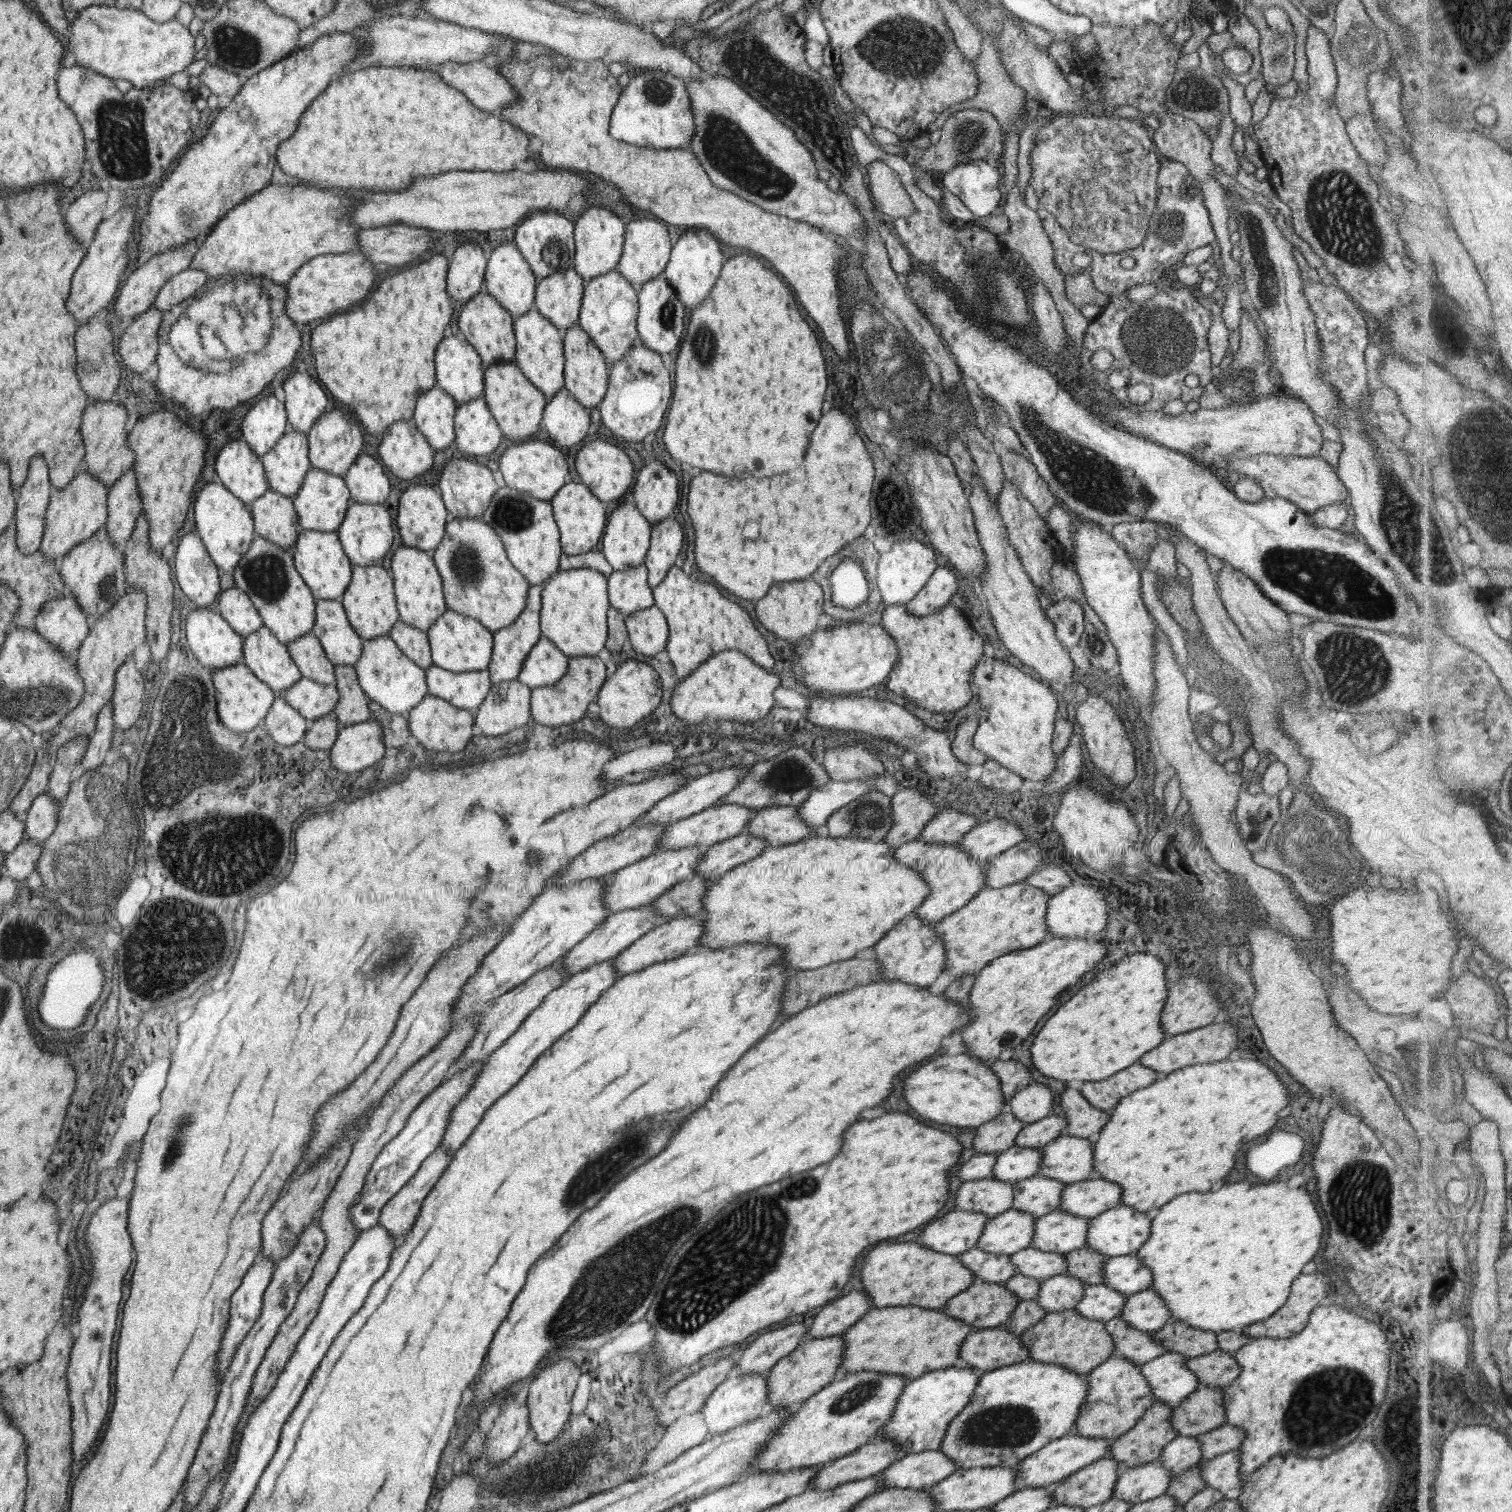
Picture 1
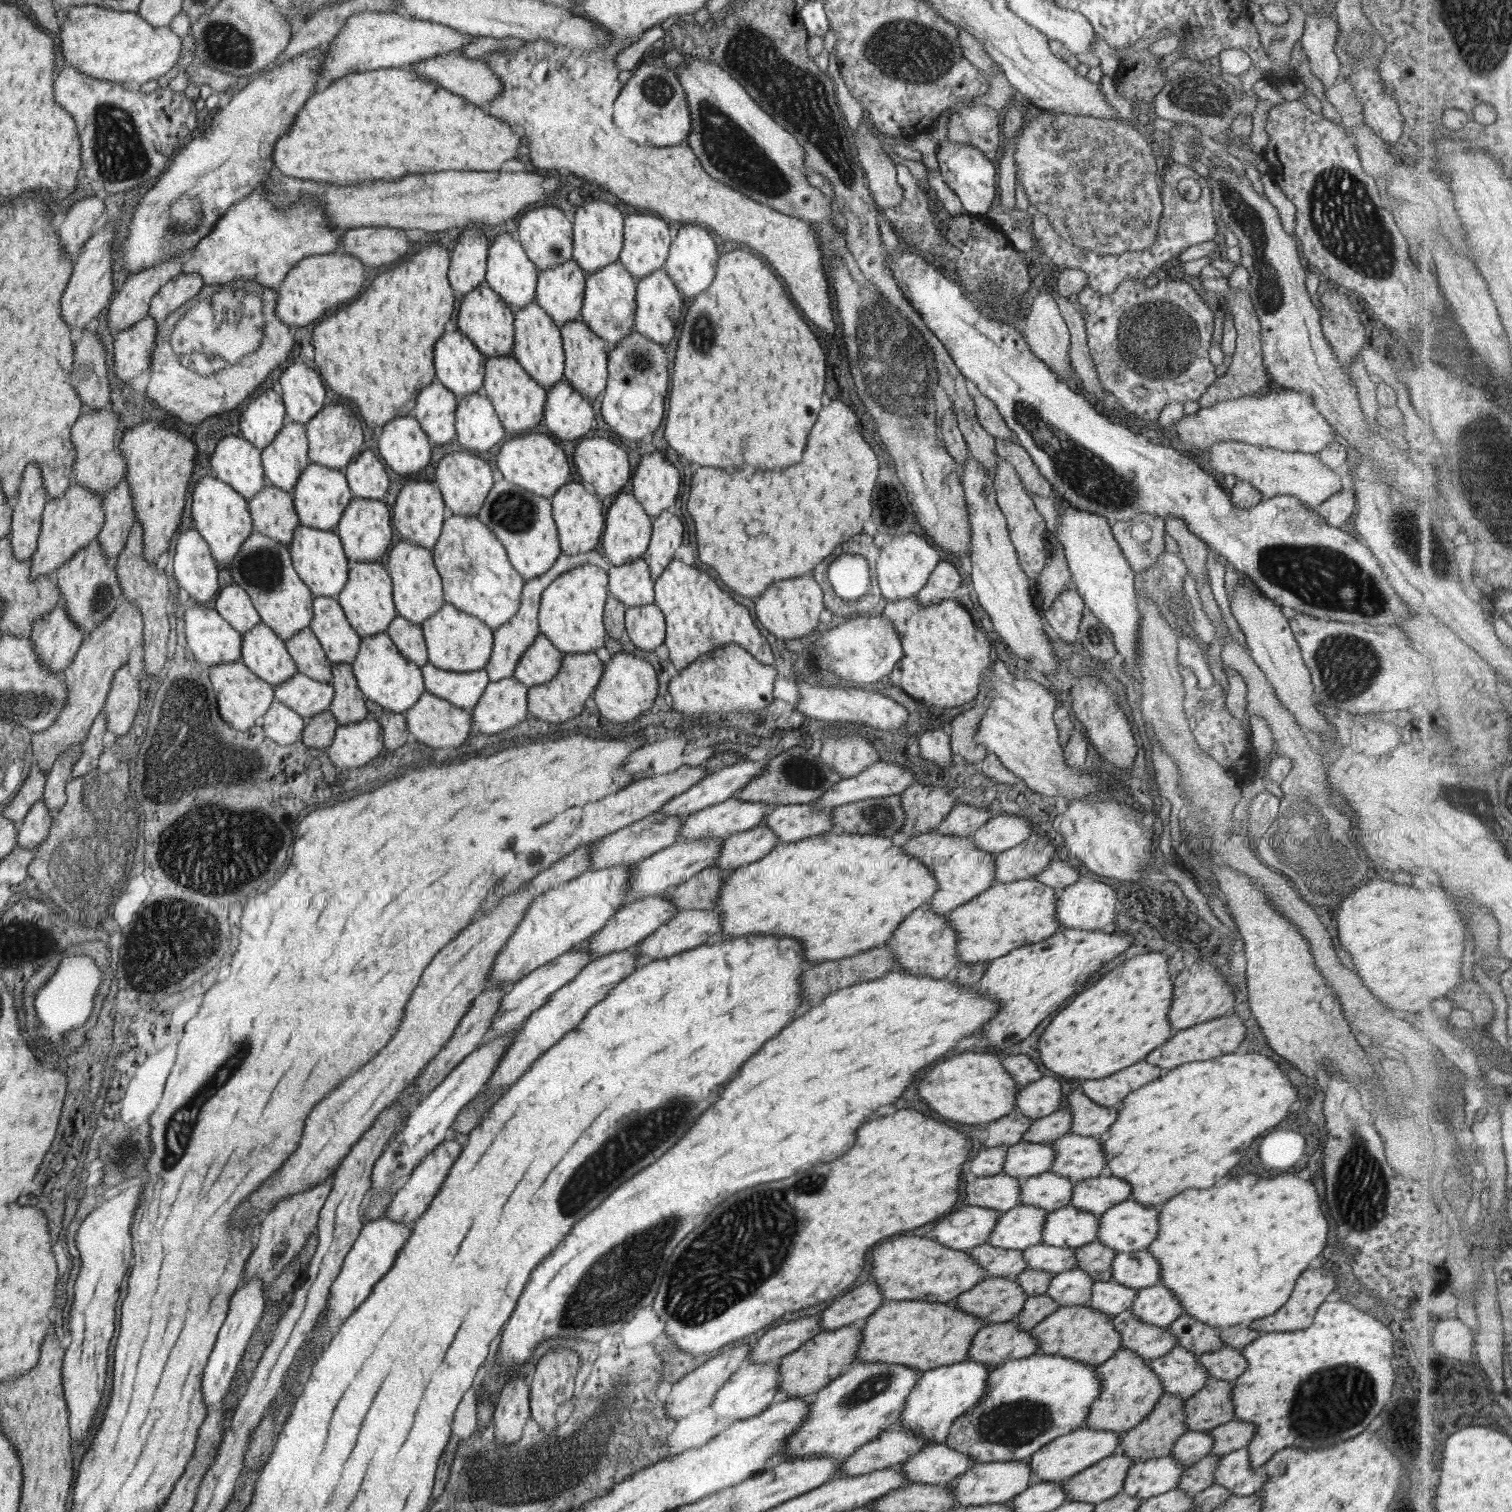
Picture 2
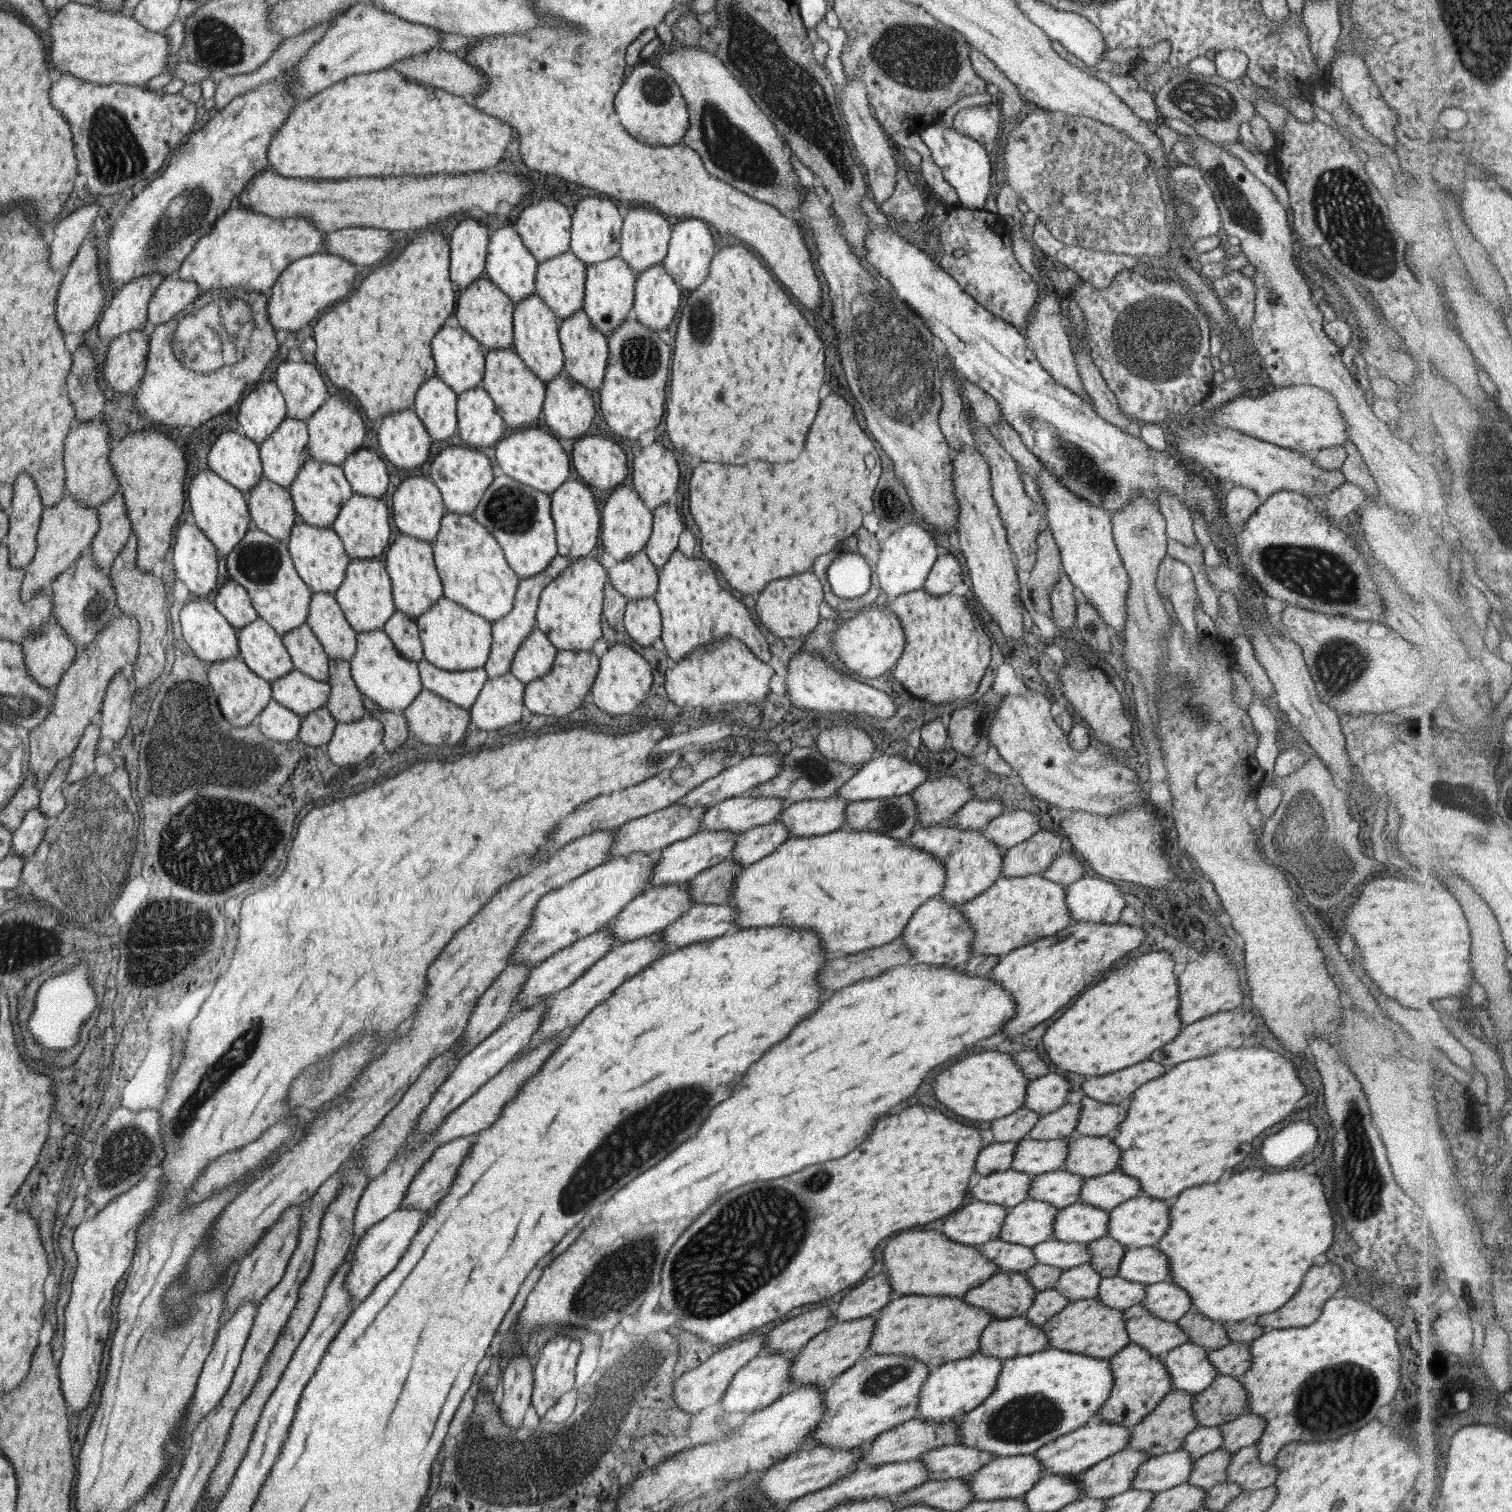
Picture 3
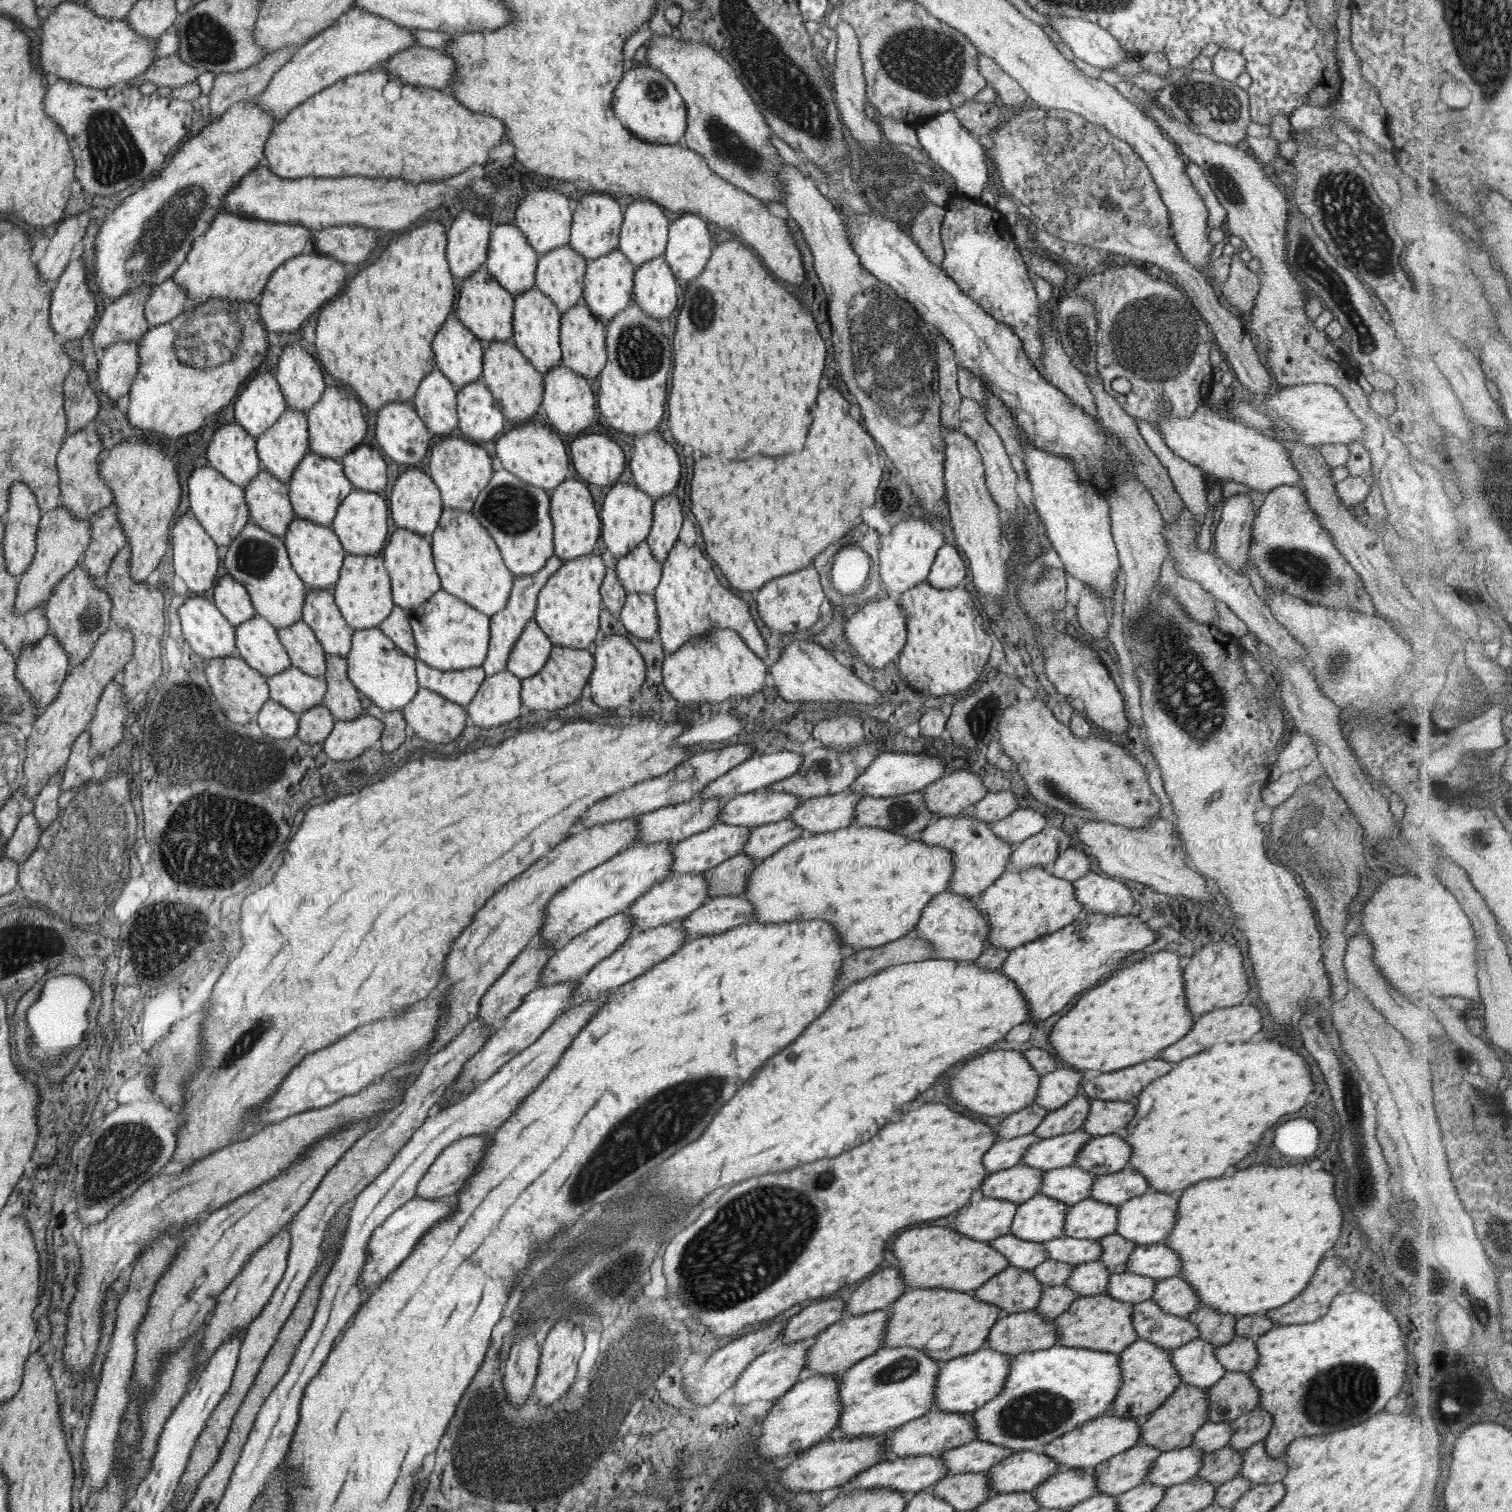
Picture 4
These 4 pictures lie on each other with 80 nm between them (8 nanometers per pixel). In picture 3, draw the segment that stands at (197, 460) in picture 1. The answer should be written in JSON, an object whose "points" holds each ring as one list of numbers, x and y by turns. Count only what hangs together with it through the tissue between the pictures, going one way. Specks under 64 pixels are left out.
{"points":[[137,430,131,432,109,450,109,466,120,484,123,504,137,539,135,568,151,572,153,564,171,544,171,532,181,514,185,458,183,450,163,433]]}

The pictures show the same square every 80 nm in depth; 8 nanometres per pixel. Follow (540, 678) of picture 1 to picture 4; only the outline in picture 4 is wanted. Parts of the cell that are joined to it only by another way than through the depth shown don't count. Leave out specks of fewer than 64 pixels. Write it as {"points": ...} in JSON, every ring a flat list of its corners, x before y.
{"points":[[530,620,509,653,506,670,517,678,532,677,544,668,551,656,552,645,537,623]]}

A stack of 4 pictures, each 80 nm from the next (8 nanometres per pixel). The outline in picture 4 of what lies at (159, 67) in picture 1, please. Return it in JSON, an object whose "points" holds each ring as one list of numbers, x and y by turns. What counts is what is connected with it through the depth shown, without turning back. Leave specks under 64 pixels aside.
{"points":[[63,2,57,5,55,9,49,10,45,20,41,20,39,29,41,30,41,39,39,40,41,70,45,70,45,74,49,74,49,72,57,74,59,80,69,80,69,82,83,87,107,89,108,87,127,84,132,78,145,72,156,58,156,55,153,54,156,39,138,35,131,30,125,19,97,18,91,10,87,10,81,3]]}

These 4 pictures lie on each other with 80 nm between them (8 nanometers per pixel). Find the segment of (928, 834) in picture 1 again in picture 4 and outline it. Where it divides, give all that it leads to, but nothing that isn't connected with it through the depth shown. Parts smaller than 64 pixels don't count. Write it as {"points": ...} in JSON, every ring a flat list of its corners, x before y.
{"points":[[1010,791,987,792,963,813,969,818,992,823,1017,809,1017,801]]}

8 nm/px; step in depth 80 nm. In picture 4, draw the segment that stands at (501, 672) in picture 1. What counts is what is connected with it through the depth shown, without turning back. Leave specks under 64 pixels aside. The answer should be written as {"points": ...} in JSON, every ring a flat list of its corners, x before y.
{"points":[[554,554,548,558,542,569,536,573,515,577,512,584,512,590,509,593,507,604,499,613,491,616,489,621,489,630,491,631,491,640,488,642,488,652,483,664,480,666,484,670,485,676,493,676,506,670,509,653,512,652,513,645,519,640,524,626,528,624,536,610,536,600,540,590,558,569,563,566,563,562]]}

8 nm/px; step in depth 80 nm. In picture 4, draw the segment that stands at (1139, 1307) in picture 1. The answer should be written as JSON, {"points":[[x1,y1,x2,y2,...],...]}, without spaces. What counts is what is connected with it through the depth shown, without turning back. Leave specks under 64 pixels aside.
{"points":[[1179,1274,1159,1279,1154,1284,1150,1299,1163,1312,1173,1316,1186,1316,1200,1306,1200,1300,1195,1291]]}

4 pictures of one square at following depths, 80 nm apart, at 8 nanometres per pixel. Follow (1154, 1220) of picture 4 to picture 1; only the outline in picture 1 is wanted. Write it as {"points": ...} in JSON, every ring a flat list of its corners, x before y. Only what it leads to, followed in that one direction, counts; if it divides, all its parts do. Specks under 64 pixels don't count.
{"points":[[1119,1203,1088,1220,1085,1245,1107,1258,1135,1253,1139,1246,1149,1238,1150,1220,1151,1213,1137,1212,1130,1206]]}

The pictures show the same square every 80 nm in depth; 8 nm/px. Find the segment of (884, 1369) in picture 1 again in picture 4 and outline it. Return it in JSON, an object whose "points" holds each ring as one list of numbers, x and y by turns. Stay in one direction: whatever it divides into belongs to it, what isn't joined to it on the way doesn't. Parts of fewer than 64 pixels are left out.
{"points":[[907,1288,888,1306,887,1311,888,1322,885,1323,882,1346,908,1346,938,1362,985,1347,988,1330,1003,1315,998,1306,979,1302,971,1291,944,1288]]}

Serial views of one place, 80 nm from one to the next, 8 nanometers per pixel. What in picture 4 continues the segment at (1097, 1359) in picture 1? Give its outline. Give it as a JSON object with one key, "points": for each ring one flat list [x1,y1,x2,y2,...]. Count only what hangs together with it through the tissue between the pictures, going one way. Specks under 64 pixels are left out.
{"points":[[1104,1293,1095,1296,1077,1296,1065,1312,1051,1320,1056,1334,1056,1344,1118,1354,1137,1340,1132,1327,1132,1306,1133,1304,1128,1302,1113,1300]]}

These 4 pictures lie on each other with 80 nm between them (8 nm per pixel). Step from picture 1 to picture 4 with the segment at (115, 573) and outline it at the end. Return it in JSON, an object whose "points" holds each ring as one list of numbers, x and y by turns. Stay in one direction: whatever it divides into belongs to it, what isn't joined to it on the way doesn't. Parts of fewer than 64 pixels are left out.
{"points":[[81,560,76,562,76,566,58,586,52,590,51,596,45,601,44,615,49,624,49,633,55,637,64,651,68,654,68,661,73,665,81,665,91,654,92,646,111,626,112,602,103,586,97,586,87,571,81,570]]}

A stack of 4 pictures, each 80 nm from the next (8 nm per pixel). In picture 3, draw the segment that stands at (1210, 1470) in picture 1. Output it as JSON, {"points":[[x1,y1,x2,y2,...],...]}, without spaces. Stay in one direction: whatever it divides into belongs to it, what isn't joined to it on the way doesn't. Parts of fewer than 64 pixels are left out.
{"points":[[1249,1445,1231,1453,1226,1480,1238,1484,1243,1491,1265,1488,1277,1478,1273,1464,1261,1464,1257,1459,1256,1445]]}

